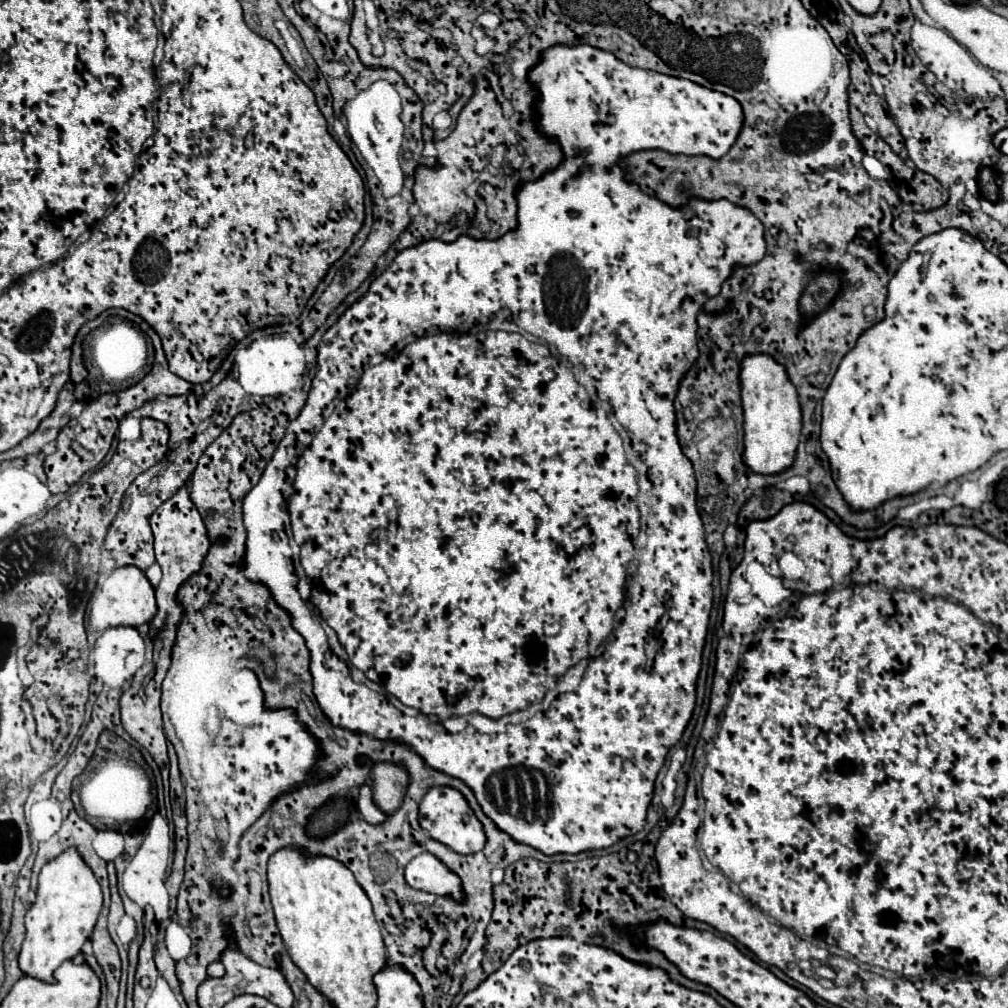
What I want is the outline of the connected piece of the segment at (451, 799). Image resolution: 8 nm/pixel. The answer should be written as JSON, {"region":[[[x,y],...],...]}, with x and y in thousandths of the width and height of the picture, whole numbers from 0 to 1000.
{"region":[[[434,779],[434,781],[426,783],[426,787],[418,795],[416,816],[418,816],[418,820],[422,824],[426,824],[426,828],[430,832],[436,832],[438,836],[443,836],[443,840],[447,840],[451,846],[457,846],[457,848],[473,846],[483,836],[483,830],[481,830],[481,824],[479,824],[479,816],[471,811],[471,807],[463,799],[461,791],[449,781]]]}

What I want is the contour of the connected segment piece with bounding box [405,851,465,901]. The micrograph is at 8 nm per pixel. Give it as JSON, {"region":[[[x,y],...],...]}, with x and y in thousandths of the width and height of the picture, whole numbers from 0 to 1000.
{"region":[[[426,844],[408,852],[408,856],[402,860],[402,874],[416,884],[438,890],[453,886],[453,894],[461,892],[455,868],[451,868],[438,852],[434,852]]]}

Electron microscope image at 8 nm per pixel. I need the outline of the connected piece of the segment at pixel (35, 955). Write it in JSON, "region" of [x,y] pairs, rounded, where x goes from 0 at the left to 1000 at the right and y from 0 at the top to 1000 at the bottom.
{"region":[[[66,842],[57,852],[49,854],[39,868],[37,894],[25,906],[27,928],[19,945],[19,961],[27,969],[53,975],[53,963],[63,953],[70,953],[80,945],[82,936],[90,930],[100,898],[100,880],[94,868],[90,868],[90,862],[78,852],[76,842]]]}

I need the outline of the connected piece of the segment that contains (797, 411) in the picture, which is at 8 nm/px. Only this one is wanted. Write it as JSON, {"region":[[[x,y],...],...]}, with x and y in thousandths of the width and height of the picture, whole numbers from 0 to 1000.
{"region":[[[741,352],[741,356],[737,356],[737,364],[735,364],[735,396],[737,396],[737,406],[739,406],[739,420],[737,420],[737,426],[739,426],[737,457],[739,457],[739,461],[747,469],[755,469],[755,471],[767,471],[767,469],[775,469],[775,467],[783,465],[785,459],[789,457],[789,449],[791,449],[795,433],[796,407],[793,404],[791,386],[783,378],[781,368],[773,360],[769,360],[769,356],[765,356],[763,352]]]}

